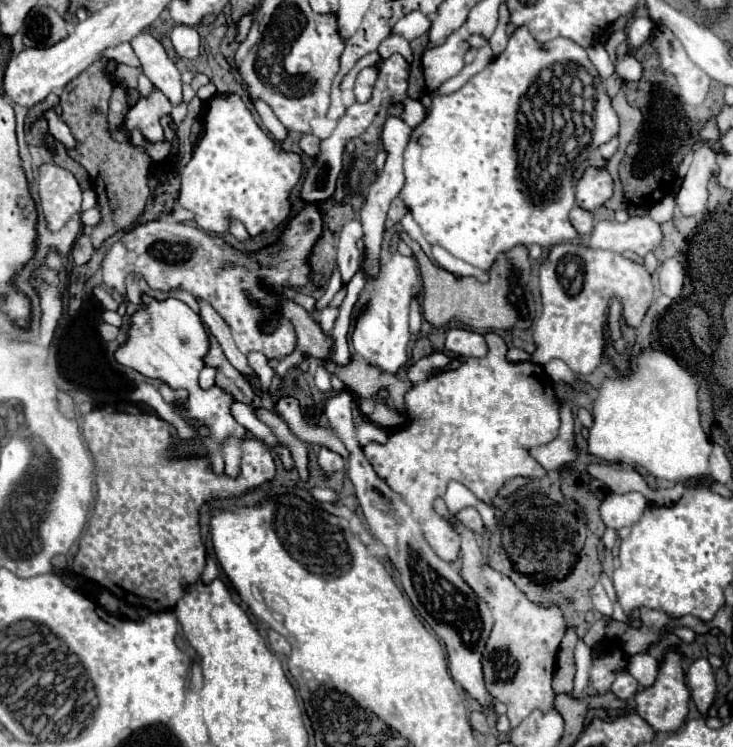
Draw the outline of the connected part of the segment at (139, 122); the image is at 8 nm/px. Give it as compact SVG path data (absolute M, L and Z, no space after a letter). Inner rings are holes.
M153 87L147 97L139 97L139 101L127 109L123 117L125 133L131 135L135 129L139 129L149 143L165 141L161 117L171 113L171 107L171 101L157 87Z

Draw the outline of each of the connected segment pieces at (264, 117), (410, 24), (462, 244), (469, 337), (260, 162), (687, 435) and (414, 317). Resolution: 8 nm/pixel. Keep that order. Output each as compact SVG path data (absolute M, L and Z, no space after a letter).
M251 99L251 103L253 103L253 107L255 107L255 111L259 113L259 117L261 117L261 121L263 121L263 125L269 129L269 133L277 139L277 141L281 141L281 139L285 139L285 135L287 135L287 129L283 127L283 123L273 115L273 111L271 111L271 107L265 103L265 101L261 101L261 99Z
M413 11L413 13L405 15L405 17L395 25L393 33L397 33L397 35L405 37L407 41L413 41L415 37L425 35L425 33L429 31L429 27L431 27L431 21L429 21L423 13Z
M525 25L517 27L517 31L509 37L505 51L501 55L497 55L483 71L473 75L459 91L449 93L449 95L435 95L433 93L431 99L433 99L431 111L427 113L423 123L413 129L409 145L405 149L405 185L399 193L399 197L411 209L411 215L417 221L419 233L421 233L423 241L429 243L429 247L439 245L439 247L447 249L453 257L457 257L457 264L463 269L467 265L471 265L487 271L501 251L509 251L519 243L521 245L537 243L543 247L551 247L557 243L577 239L579 233L573 229L573 225L569 223L569 217L567 217L575 205L575 193L573 193L573 185L571 185L571 179L573 179L571 165L575 161L585 159L587 147L591 147L591 145L597 147L601 143L607 143L619 131L619 119L611 107L611 99L603 87L603 81L601 81L595 65L589 61L587 51L581 45L577 45L575 41L565 39L565 37L557 37L549 43L539 43L537 39L533 39L529 35Z
M449 329L445 351L461 357L485 357L487 345L481 333L469 329Z
M237 93L215 95L205 113L203 135L193 149L193 157L181 173L179 205L195 215L201 229L225 235L229 221L237 219L251 237L279 227L291 213L291 189L303 173L299 153L287 153L265 135L251 111Z
M645 347L635 359L631 375L619 379L605 379L601 383L599 395L593 401L593 425L589 427L587 451L599 463L609 463L619 469L641 467L647 473L667 481L701 477L707 473L713 443L699 425L697 407L699 401L695 379L683 367L679 367L679 363L669 353Z
M417 297L411 301L411 317L409 317L409 327L413 333L421 331L421 323L423 323L423 315L421 315L421 305L417 301Z

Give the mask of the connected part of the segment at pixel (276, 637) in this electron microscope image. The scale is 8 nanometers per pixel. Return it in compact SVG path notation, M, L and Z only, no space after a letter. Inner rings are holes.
M269 631L269 645L271 645L271 649L273 649L275 653L289 655L289 651L291 651L291 645L287 643L287 639L281 637L281 635L275 633L275 631Z

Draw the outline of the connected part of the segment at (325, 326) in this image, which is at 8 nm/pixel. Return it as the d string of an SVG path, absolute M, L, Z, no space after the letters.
M327 307L323 309L317 319L322 330L326 334L330 334L333 330L334 323L338 317L339 308Z

